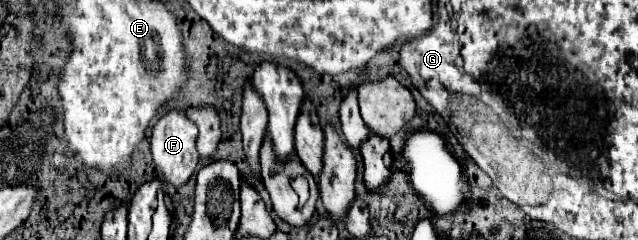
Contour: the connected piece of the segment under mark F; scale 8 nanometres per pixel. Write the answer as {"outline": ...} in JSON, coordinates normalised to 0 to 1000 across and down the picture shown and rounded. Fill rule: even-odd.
{"outline":[[[282,458],[263,467],[241,525],[235,617],[238,617],[238,658],[241,658],[241,683],[245,683],[245,708],[251,717],[251,742],[254,742],[257,767],[288,775],[298,750],[298,733],[304,725],[310,667],[313,667],[313,650],[307,633],[307,567],[310,567],[310,533]]]}

